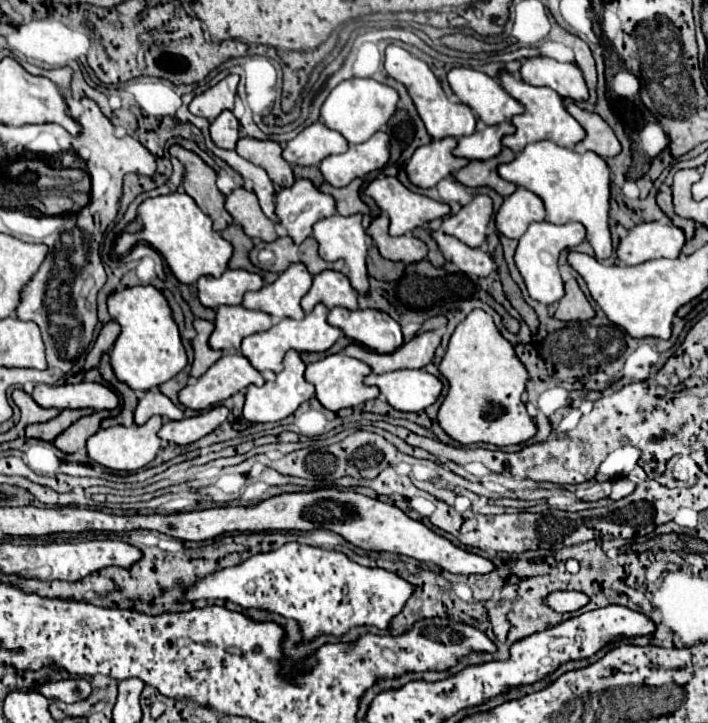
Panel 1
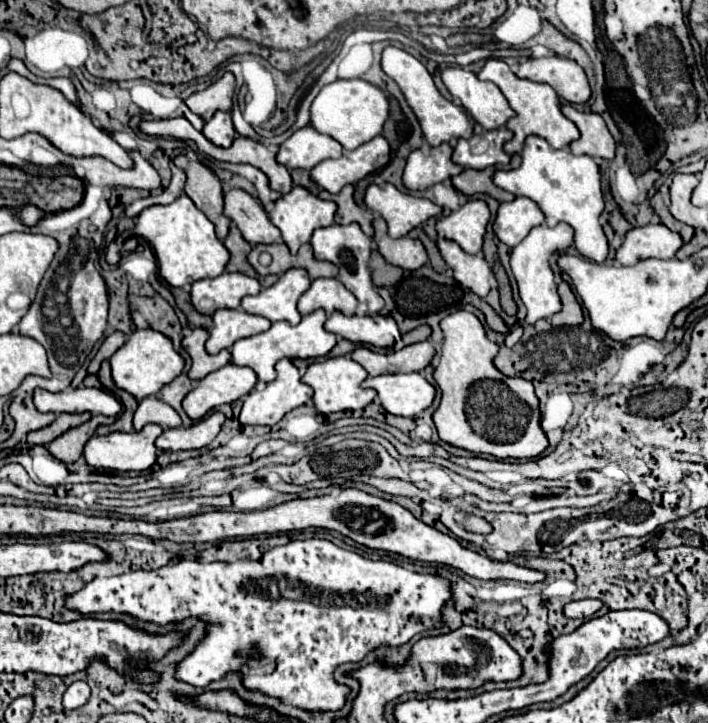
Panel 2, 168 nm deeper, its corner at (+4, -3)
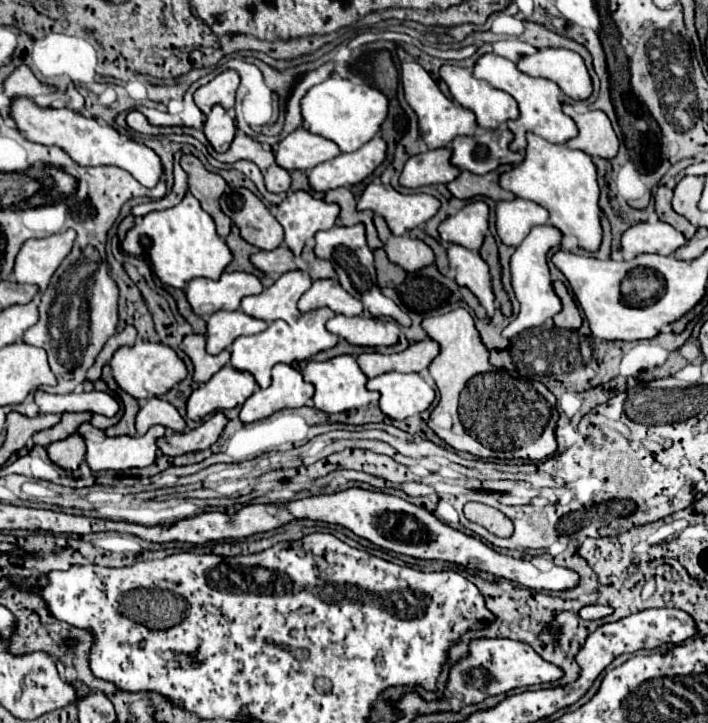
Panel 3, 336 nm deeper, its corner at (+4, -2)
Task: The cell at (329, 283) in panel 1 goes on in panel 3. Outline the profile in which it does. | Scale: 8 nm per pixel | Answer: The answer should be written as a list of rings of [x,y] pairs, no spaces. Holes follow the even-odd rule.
[[[336,279],[314,281],[312,287],[298,301],[298,309],[302,313],[318,307],[330,307],[334,313],[342,315],[360,315],[364,311],[362,303],[348,291],[344,291]]]

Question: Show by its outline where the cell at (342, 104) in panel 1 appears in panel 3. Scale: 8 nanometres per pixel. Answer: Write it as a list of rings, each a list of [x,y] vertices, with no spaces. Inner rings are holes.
[[[338,75],[314,85],[302,99],[302,117],[310,133],[334,141],[342,153],[360,149],[366,141],[378,135],[382,121],[388,114],[389,100],[364,79],[342,79]]]

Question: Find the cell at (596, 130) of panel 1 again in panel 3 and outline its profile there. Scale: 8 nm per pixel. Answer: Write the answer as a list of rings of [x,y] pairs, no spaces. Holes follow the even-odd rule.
[[[585,101],[564,103],[562,110],[574,119],[580,131],[574,139],[566,143],[570,149],[580,149],[592,157],[616,157],[620,143],[604,111],[591,110]]]

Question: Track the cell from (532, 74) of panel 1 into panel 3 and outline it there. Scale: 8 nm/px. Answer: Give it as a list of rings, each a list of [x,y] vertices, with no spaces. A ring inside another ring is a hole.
[[[540,49],[530,57],[522,57],[518,69],[530,77],[554,81],[564,95],[576,101],[584,101],[592,93],[592,79],[584,59],[570,49]]]

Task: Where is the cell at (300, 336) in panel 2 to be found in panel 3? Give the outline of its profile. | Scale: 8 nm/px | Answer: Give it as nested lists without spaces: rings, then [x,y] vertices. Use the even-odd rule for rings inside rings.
[[[320,307],[320,309],[314,309],[314,311],[304,313],[294,325],[288,325],[284,321],[274,321],[262,333],[248,335],[248,337],[238,337],[232,343],[232,359],[230,359],[230,365],[234,369],[252,373],[254,379],[258,381],[258,385],[262,389],[266,389],[270,385],[270,369],[276,363],[304,361],[304,359],[310,359],[312,355],[316,355],[316,353],[320,353],[324,349],[330,349],[330,347],[334,347],[338,343],[338,337],[334,333],[326,331],[326,327],[324,327],[324,323],[330,317],[334,317],[334,313],[328,307]]]

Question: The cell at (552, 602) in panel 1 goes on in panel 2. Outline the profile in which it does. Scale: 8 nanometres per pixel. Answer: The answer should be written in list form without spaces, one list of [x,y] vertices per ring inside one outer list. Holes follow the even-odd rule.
[[[576,600],[576,602],[570,602],[566,604],[564,608],[564,614],[568,618],[590,618],[594,616],[604,604],[600,600]]]

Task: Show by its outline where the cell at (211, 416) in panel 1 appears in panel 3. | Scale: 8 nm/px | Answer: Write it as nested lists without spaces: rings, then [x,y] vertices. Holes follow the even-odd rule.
[[[218,411],[192,431],[164,435],[162,439],[158,439],[158,447],[168,457],[192,453],[192,451],[200,451],[200,449],[210,449],[210,445],[214,445],[216,439],[220,437],[220,433],[224,431],[224,425],[226,425],[226,415],[222,411]]]

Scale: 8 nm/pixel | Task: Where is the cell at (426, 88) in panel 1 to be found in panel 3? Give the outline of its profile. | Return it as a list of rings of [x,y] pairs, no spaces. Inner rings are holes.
[[[396,45],[396,57],[400,61],[400,77],[404,85],[404,95],[408,105],[416,111],[418,115],[418,125],[420,125],[420,135],[428,149],[438,149],[438,147],[448,147],[454,137],[458,135],[474,135],[476,131],[476,117],[470,109],[464,109],[462,105],[454,103],[448,99],[436,85],[436,81],[424,71],[422,65],[416,61],[408,59],[408,53]]]

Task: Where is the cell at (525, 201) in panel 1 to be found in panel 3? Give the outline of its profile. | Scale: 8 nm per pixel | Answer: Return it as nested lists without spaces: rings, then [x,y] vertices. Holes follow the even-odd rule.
[[[512,199],[496,205],[496,231],[504,245],[520,245],[534,225],[548,223],[548,211],[534,201]]]

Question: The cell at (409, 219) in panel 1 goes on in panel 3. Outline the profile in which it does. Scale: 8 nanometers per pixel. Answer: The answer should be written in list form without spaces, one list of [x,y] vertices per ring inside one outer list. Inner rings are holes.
[[[370,183],[358,201],[358,209],[370,209],[382,215],[394,235],[406,235],[420,223],[434,217],[440,209],[440,201],[426,193],[402,195],[390,185]]]

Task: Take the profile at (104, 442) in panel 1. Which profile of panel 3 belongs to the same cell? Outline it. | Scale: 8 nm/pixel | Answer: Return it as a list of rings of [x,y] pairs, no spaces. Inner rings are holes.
[[[84,423],[78,433],[84,437],[86,441],[86,463],[92,471],[106,471],[106,469],[130,469],[130,467],[148,467],[154,463],[156,459],[156,439],[164,435],[164,427],[162,425],[154,425],[146,435],[136,435],[136,437],[106,437],[104,431],[92,427],[90,423]]]

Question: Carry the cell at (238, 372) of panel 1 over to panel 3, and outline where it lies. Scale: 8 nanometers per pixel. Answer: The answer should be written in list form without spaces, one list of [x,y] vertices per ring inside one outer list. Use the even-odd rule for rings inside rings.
[[[226,365],[188,397],[188,417],[192,421],[202,421],[214,411],[242,405],[254,391],[256,379],[252,377],[252,373]]]

